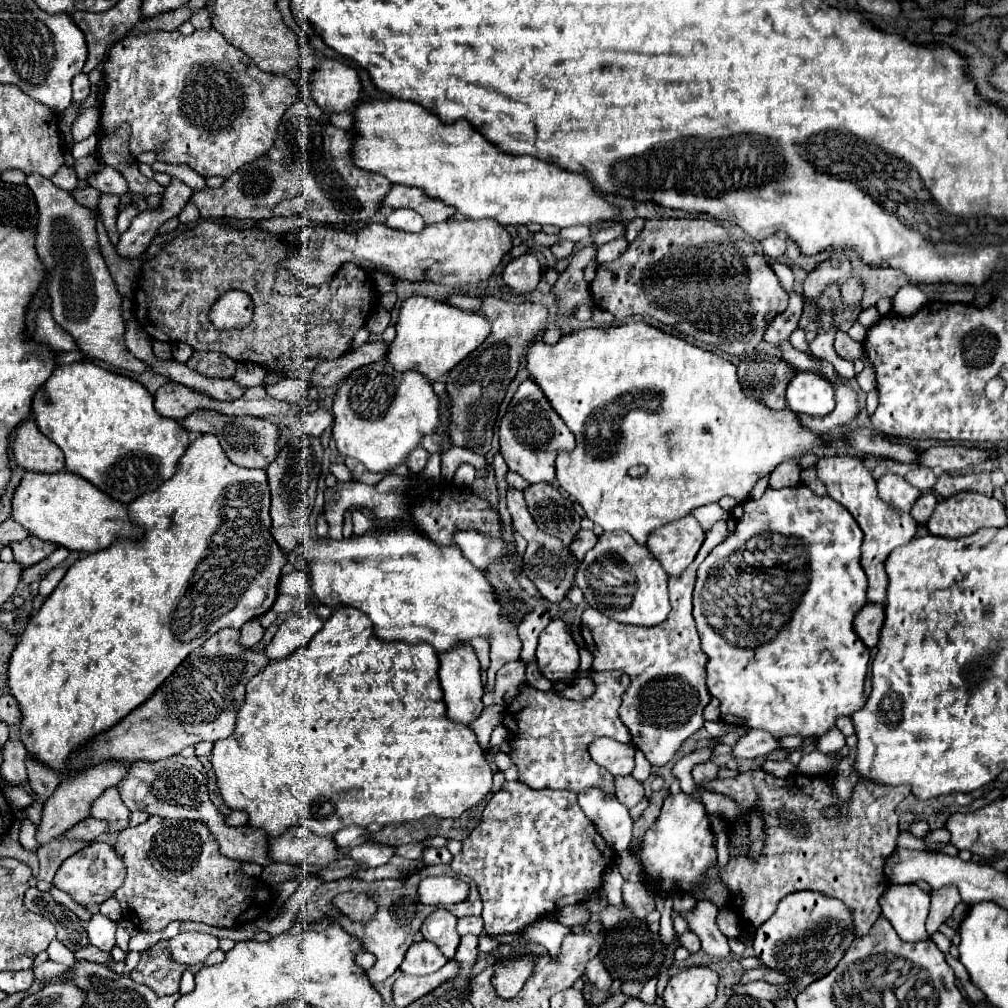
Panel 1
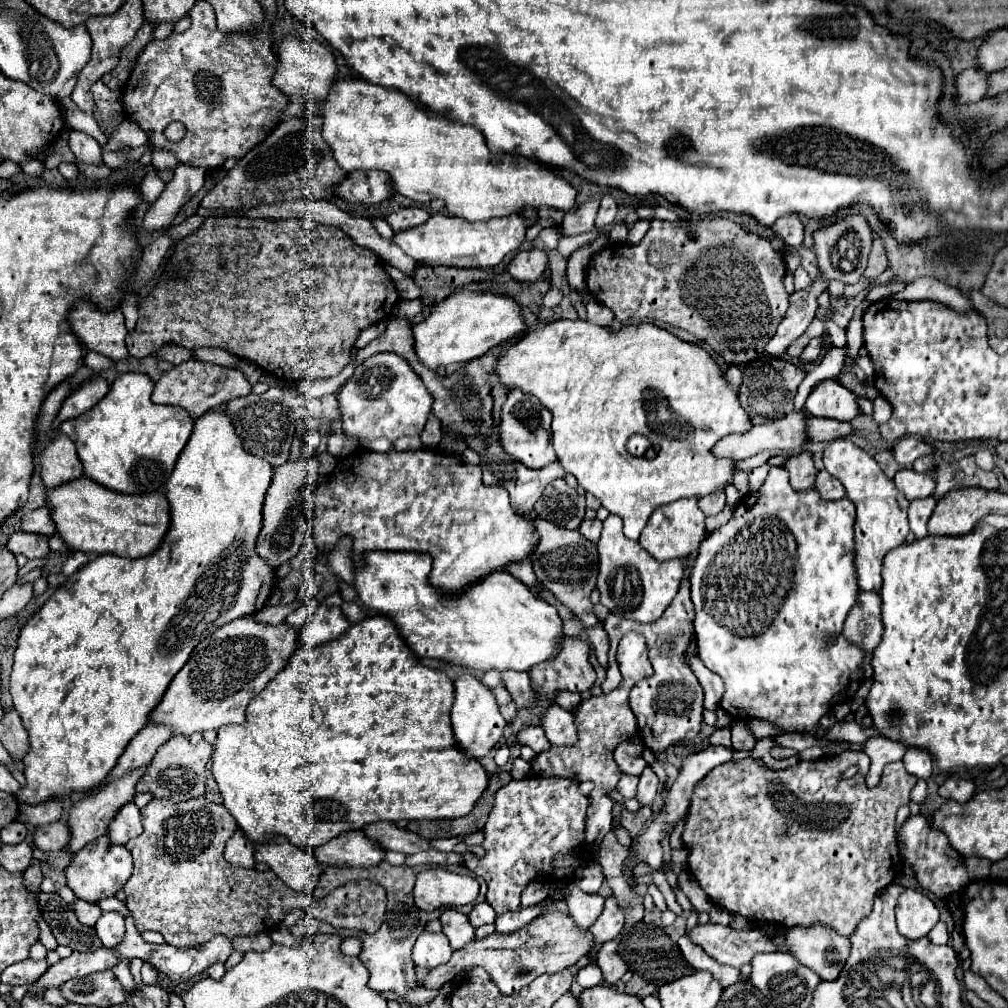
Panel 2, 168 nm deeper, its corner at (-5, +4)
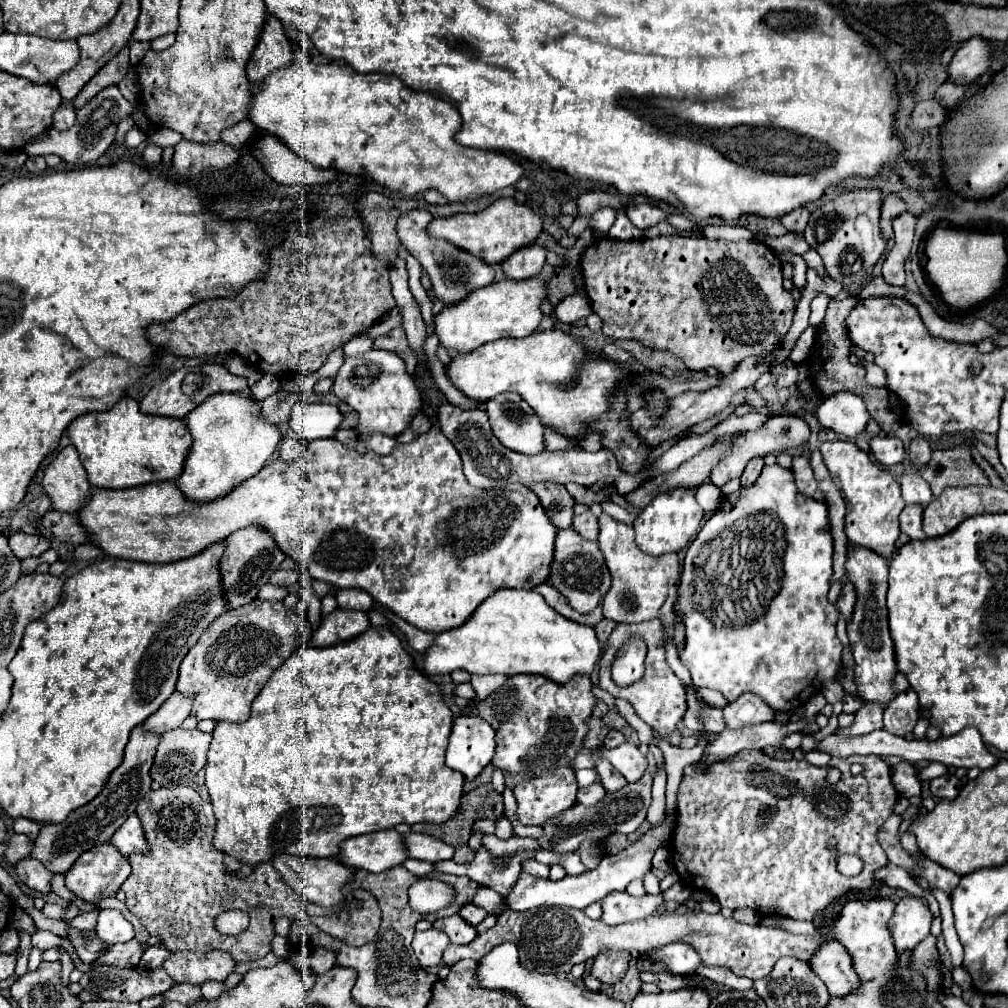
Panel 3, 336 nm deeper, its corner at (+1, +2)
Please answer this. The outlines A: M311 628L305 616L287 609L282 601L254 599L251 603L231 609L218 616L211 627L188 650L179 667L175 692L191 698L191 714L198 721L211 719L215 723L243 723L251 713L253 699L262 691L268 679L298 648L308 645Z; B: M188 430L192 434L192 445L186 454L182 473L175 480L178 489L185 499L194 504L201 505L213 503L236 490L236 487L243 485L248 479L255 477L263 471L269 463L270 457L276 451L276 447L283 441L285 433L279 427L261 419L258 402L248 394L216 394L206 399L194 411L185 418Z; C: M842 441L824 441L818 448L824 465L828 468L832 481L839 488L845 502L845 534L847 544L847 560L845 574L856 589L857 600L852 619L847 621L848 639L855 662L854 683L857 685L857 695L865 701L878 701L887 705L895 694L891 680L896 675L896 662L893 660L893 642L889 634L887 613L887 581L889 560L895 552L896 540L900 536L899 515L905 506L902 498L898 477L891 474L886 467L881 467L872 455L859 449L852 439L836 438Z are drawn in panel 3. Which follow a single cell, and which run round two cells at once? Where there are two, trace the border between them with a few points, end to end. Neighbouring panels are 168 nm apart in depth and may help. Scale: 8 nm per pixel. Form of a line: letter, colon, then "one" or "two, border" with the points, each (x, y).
A: one
B: one
C: two, border (849, 544), (863, 546), (875, 551), (881, 557), (888, 560)

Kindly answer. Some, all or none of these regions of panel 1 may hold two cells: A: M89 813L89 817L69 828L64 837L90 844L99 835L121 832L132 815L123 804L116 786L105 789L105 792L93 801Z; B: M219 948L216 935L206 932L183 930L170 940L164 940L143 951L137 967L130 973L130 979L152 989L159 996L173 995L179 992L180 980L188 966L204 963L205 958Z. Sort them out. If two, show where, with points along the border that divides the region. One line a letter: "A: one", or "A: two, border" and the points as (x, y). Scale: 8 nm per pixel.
A: two, border (90, 816), (103, 819), (108, 825), (108, 832)
B: two, border (168, 940), (169, 955), (174, 960), (188, 965)

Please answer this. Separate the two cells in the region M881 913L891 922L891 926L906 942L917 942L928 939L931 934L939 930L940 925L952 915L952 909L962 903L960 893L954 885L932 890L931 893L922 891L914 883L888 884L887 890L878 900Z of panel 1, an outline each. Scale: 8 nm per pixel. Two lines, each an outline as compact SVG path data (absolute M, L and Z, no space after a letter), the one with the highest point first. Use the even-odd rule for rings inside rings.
M914 883L888 884L887 890L881 894L878 900L881 913L891 922L891 926L906 942L917 942L928 939L930 936L926 930L926 920L930 909L930 893L922 891Z
M954 885L932 890L930 893L930 909L926 920L926 930L930 936L940 925L952 915L952 909L962 903L960 893Z

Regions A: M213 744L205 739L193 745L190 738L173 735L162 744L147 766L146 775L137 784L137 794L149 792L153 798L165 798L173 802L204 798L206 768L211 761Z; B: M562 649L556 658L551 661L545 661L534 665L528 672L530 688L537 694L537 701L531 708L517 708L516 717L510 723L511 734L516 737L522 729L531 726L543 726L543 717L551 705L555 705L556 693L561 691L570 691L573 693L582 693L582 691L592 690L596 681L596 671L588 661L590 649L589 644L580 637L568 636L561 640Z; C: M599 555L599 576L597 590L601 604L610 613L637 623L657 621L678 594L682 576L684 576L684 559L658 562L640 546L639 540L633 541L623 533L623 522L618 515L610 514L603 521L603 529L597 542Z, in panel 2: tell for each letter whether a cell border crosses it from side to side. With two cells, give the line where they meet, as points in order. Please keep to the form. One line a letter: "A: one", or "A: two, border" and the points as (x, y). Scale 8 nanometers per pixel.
A: one
B: one
C: one

